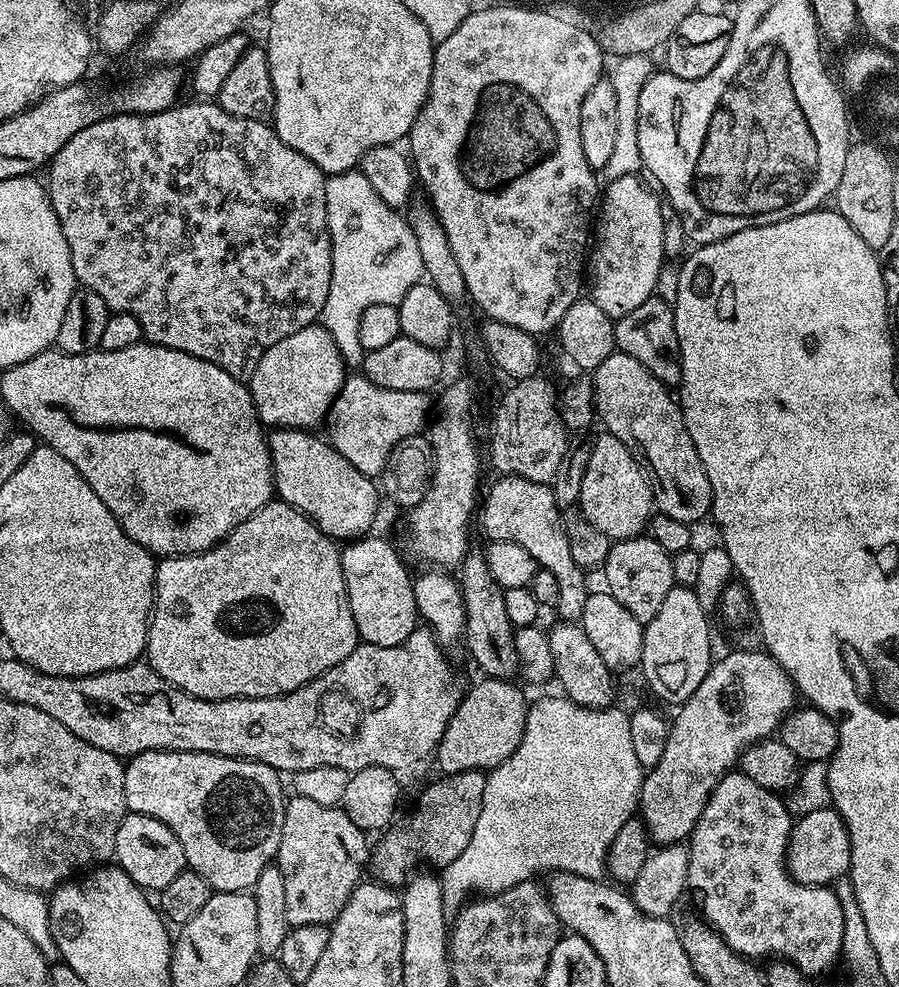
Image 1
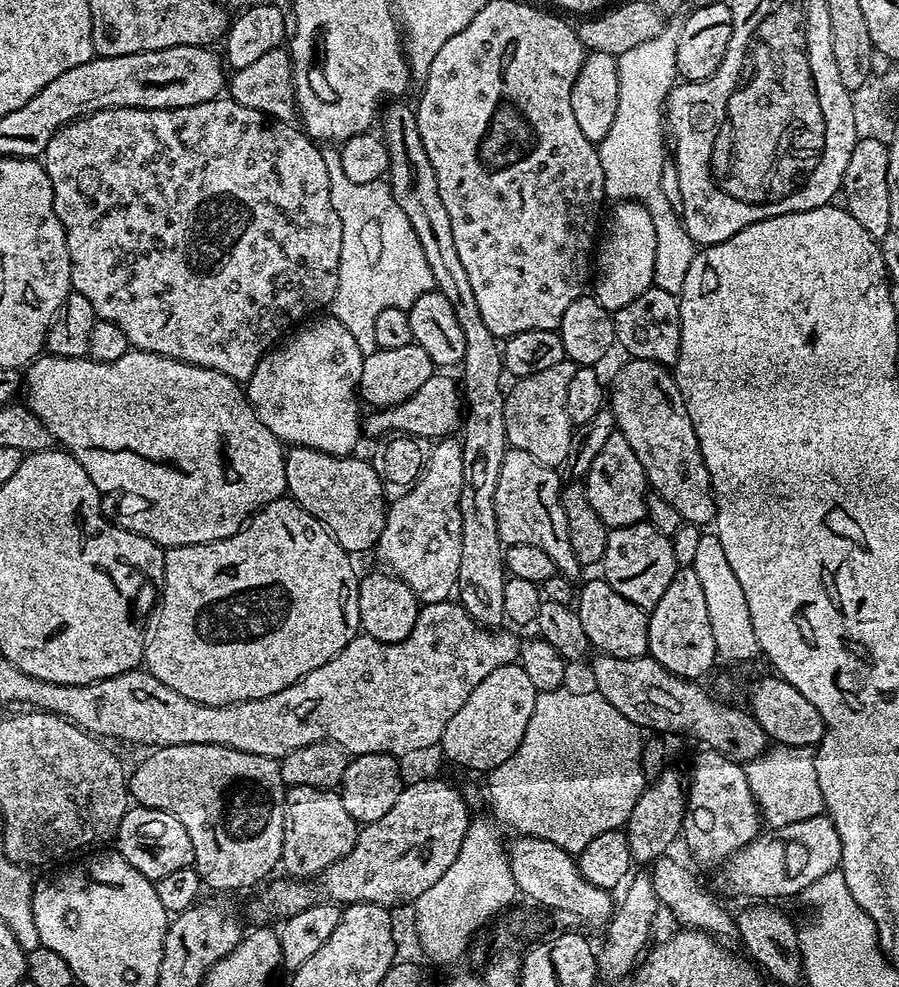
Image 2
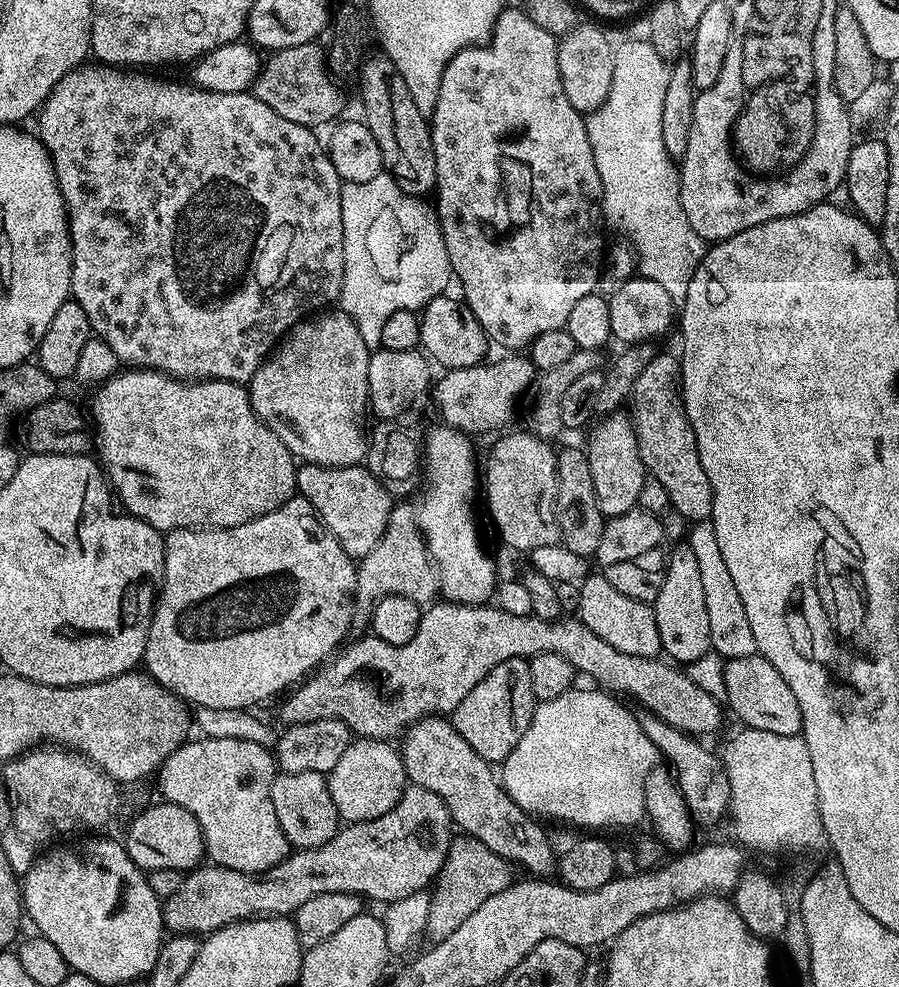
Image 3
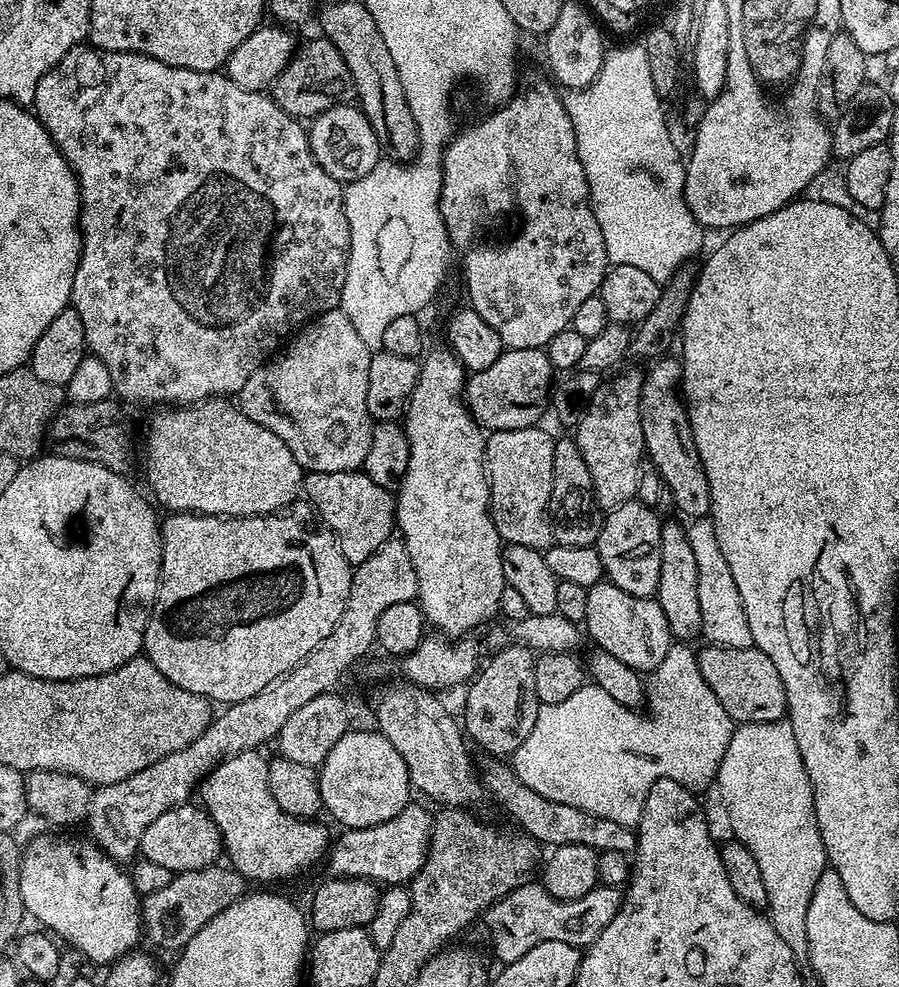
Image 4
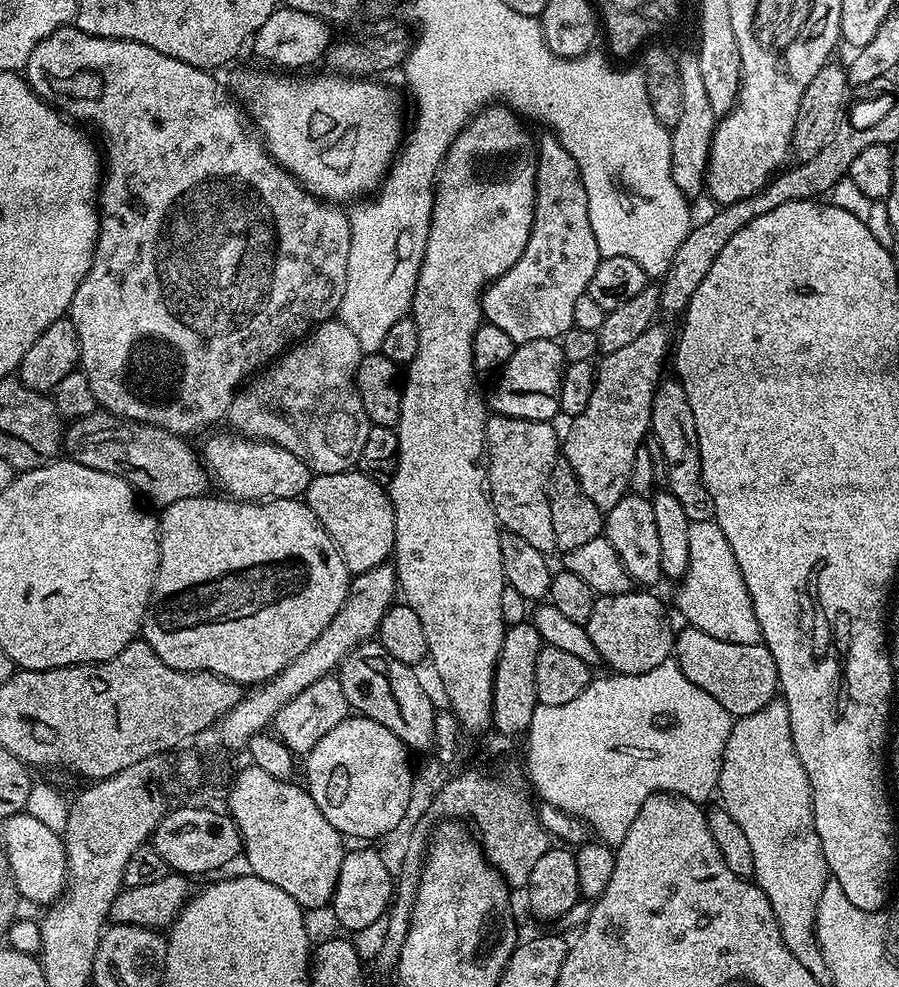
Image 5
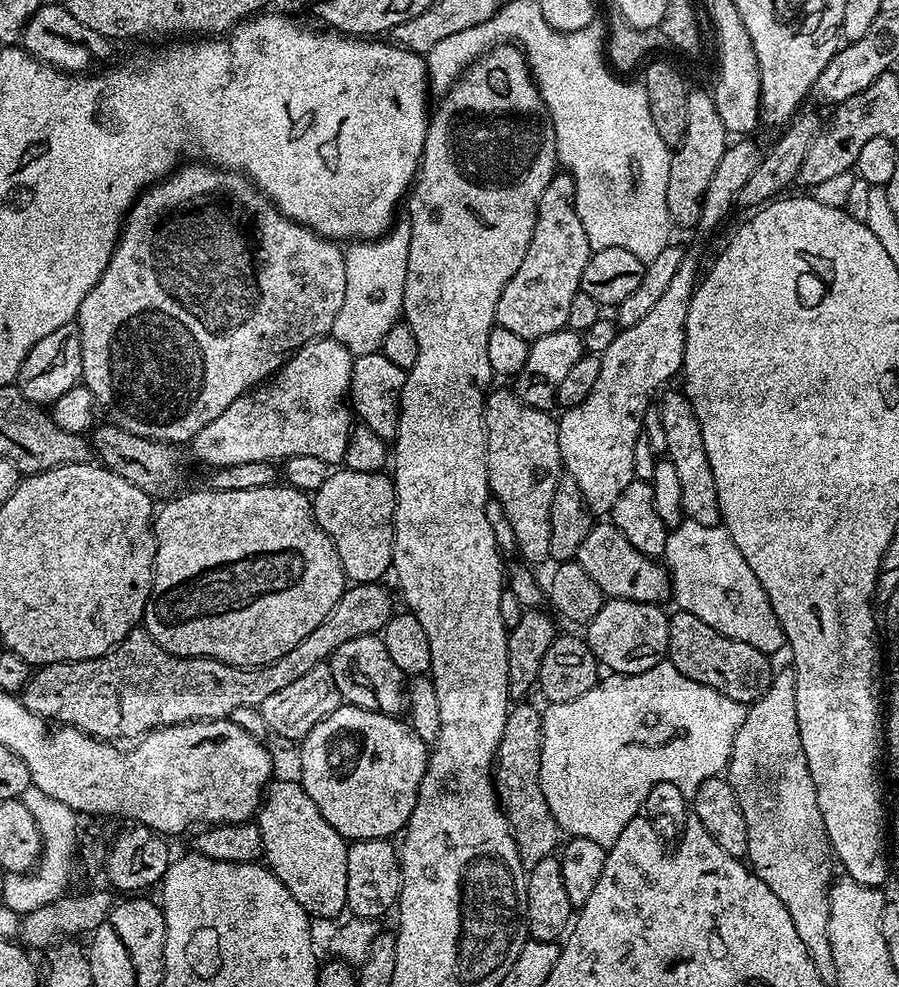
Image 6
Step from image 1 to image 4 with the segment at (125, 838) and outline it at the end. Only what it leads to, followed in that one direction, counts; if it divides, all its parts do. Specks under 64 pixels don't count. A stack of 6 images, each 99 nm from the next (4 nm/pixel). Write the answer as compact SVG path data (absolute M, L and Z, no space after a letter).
M192 802L179 804L176 808L166 810L146 827L146 832L142 834L139 855L150 862L158 862L158 866L166 866L166 870L174 874L186 870L202 870L221 859L220 831L203 807Z

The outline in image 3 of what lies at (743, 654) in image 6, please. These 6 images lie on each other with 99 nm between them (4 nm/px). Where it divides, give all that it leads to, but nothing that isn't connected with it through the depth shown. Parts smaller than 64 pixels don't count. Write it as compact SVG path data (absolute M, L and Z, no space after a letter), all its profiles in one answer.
M757 654L754 656L747 656L746 658L738 658L737 660L730 660L730 661L727 661L727 663L725 663L723 699L726 701L726 704L727 704L727 700L728 700L729 705L727 704L727 707L730 709L730 712L731 712L730 707L732 707L733 714L736 715L737 718L741 720L739 723L741 725L743 725L743 727L745 727L745 728L753 728L754 730L770 730L770 734L786 734L787 736L799 736L799 735L801 735L801 732L802 732L802 710L798 710L798 698L794 698L794 690L790 690L790 686L786 686L786 678L782 678L782 674L778 674L778 670L774 670L774 666L772 665L772 663L770 661L768 661L768 659L766 659L765 656L761 656L761 655Z

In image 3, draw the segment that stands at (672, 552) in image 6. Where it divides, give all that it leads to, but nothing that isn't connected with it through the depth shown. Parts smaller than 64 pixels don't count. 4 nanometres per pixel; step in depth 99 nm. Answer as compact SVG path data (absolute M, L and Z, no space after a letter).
M693 523L687 531L686 546L694 550L698 570L702 570L702 595L706 598L706 614L710 618L711 651L723 656L725 661L757 655L754 633L750 631L742 598L730 579L730 570L726 570L726 562L722 559L722 550L718 547L718 537L711 523Z

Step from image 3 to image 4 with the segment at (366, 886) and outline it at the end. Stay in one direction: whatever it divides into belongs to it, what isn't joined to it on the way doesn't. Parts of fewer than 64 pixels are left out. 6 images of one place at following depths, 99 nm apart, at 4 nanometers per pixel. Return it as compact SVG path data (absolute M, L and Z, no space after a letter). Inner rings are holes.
M409 802L407 806L390 822L378 822L378 826L366 826L365 828L350 828L341 831L341 836L331 841L330 860L332 856L333 877L353 876L359 880L370 880L380 886L404 886L407 885L422 870L424 860L428 856L428 839L432 833L433 813L427 812L422 805ZM215 863L202 870L177 872L170 886L143 897L140 906L143 935L164 948L179 950L194 938L194 934L198 934L198 930L202 930L202 926L206 926L206 922L210 922L210 918L214 918L214 914L226 910L226 906L245 895L244 877L231 866L220 867Z

